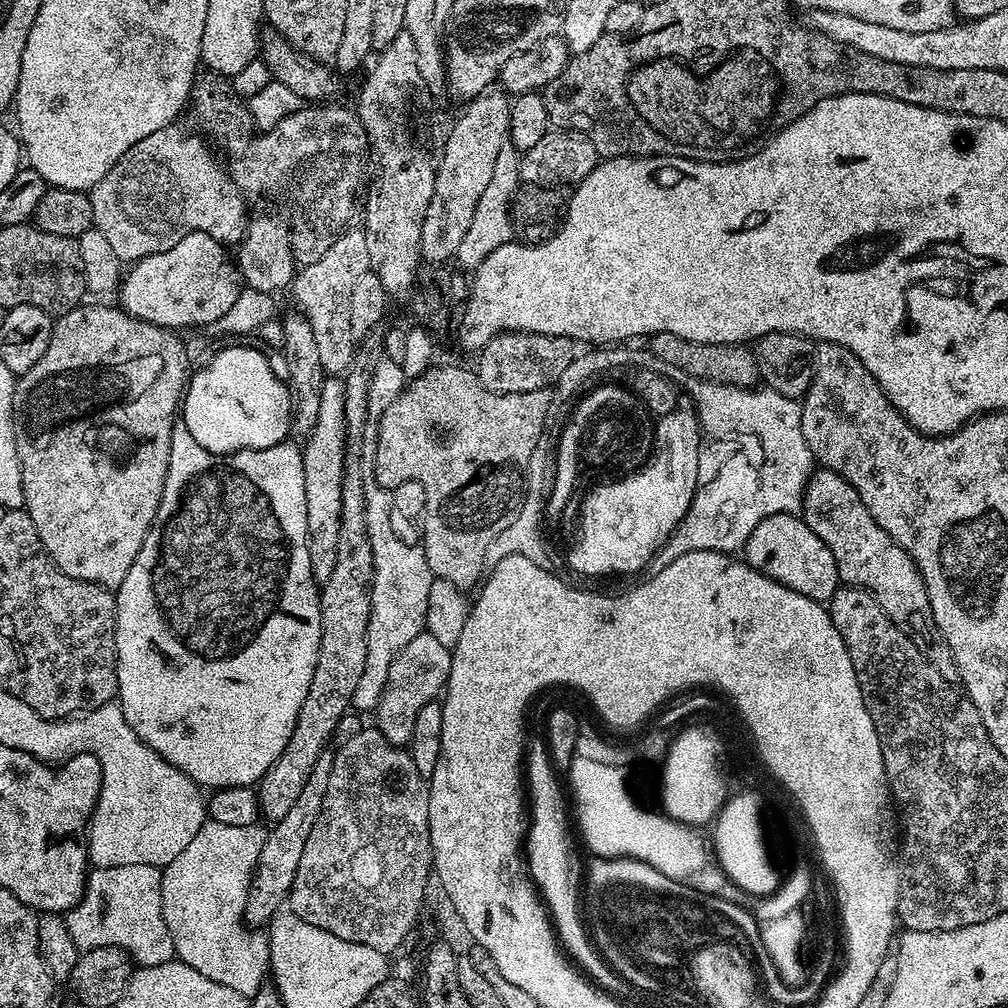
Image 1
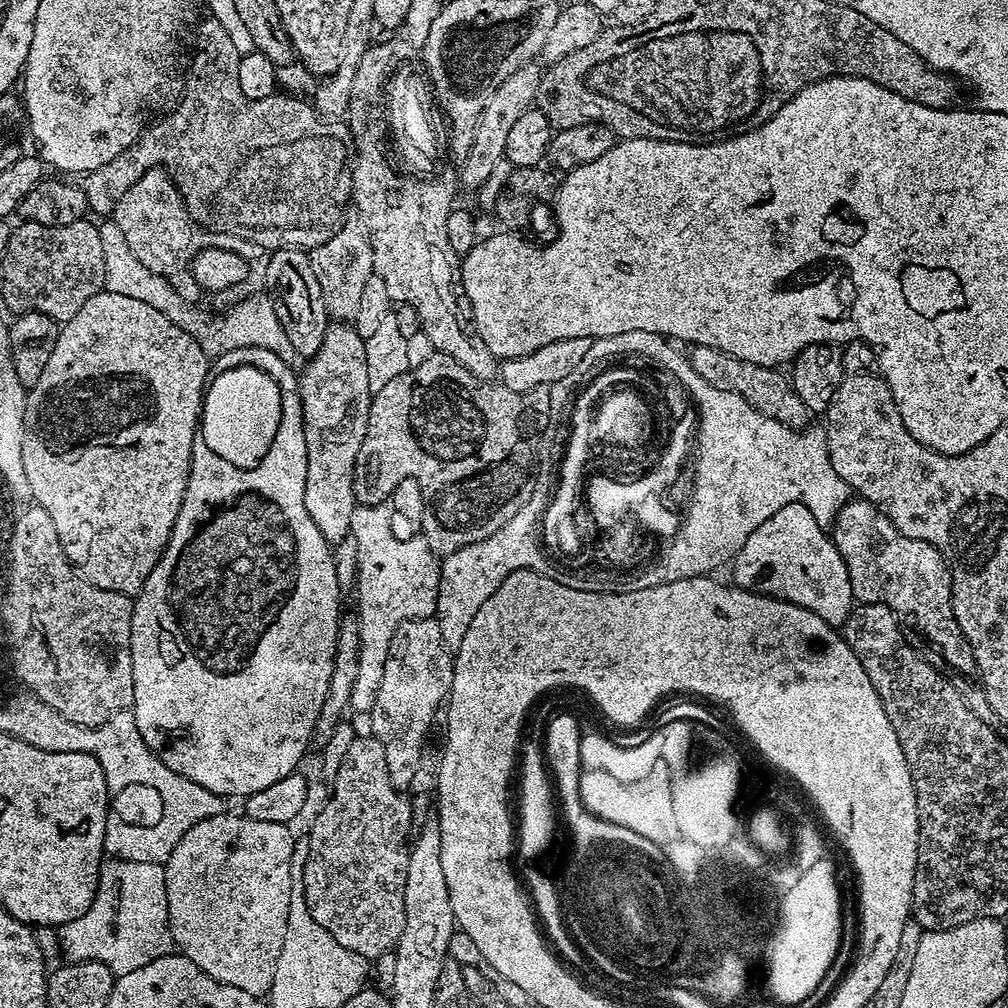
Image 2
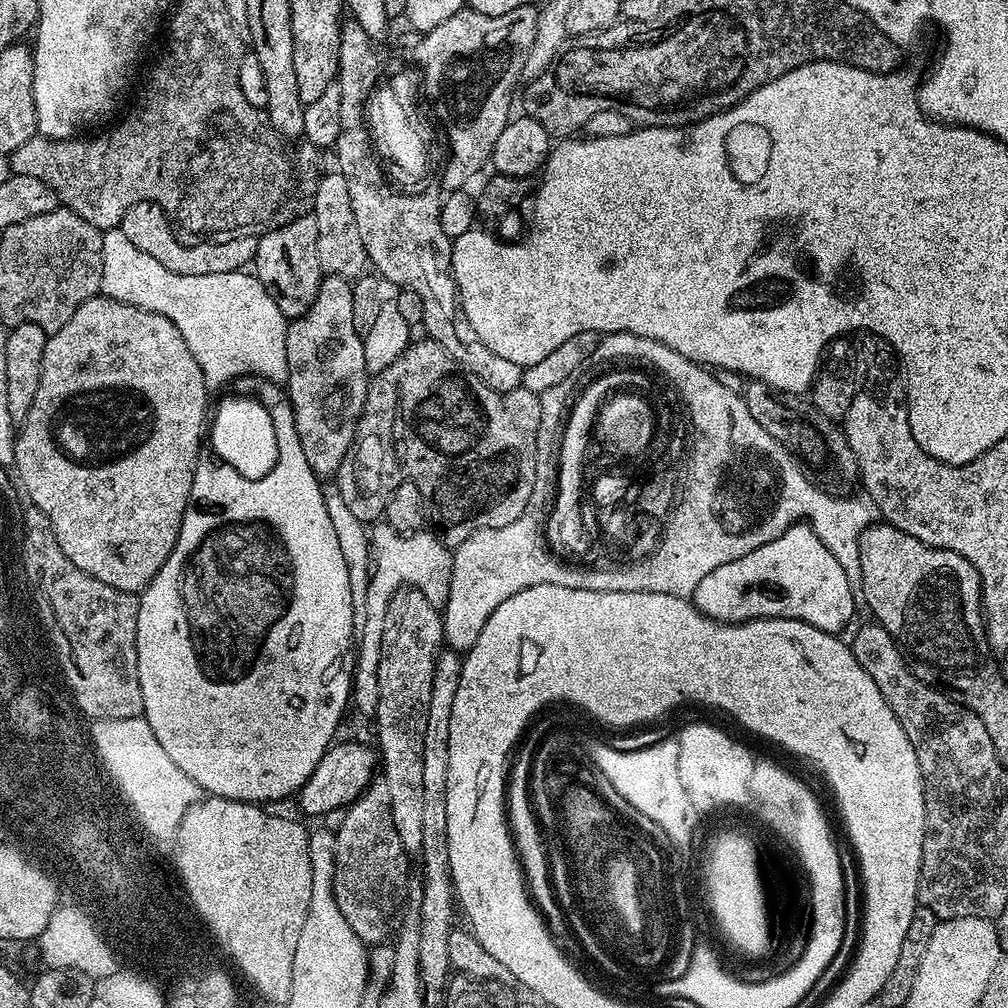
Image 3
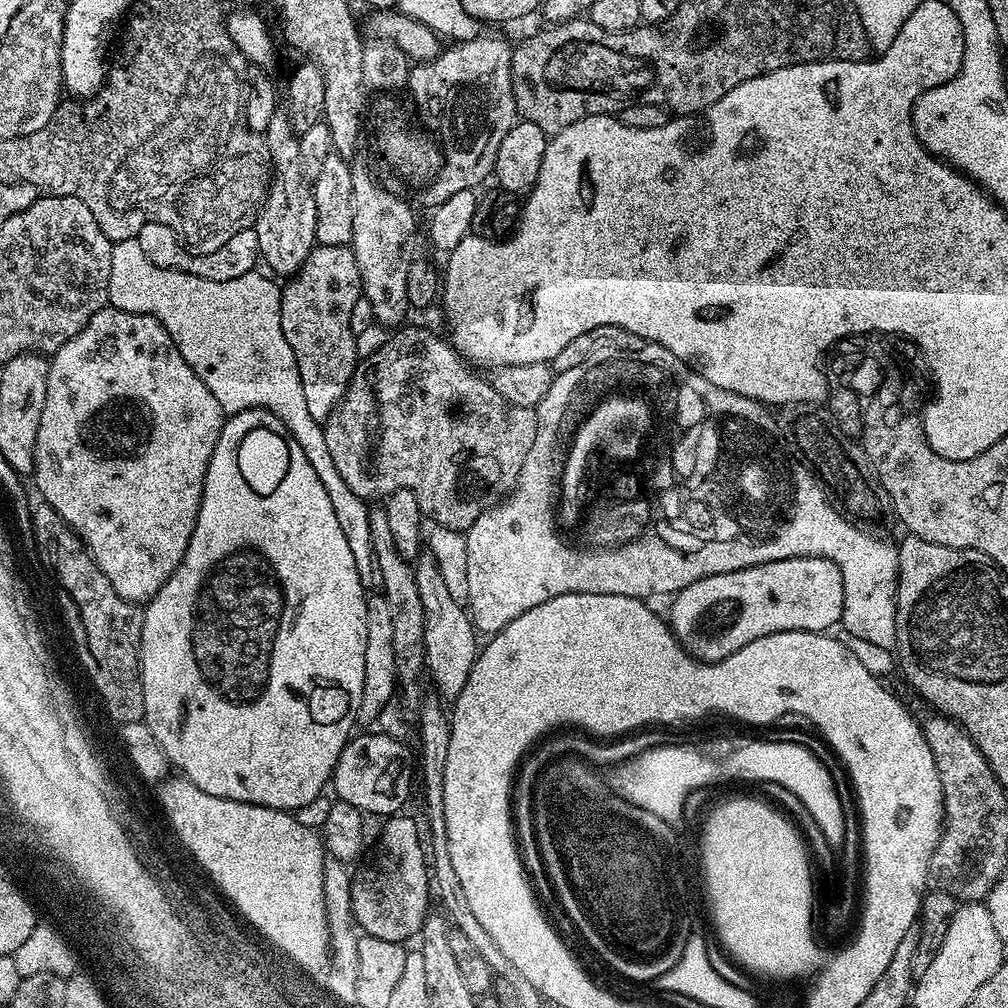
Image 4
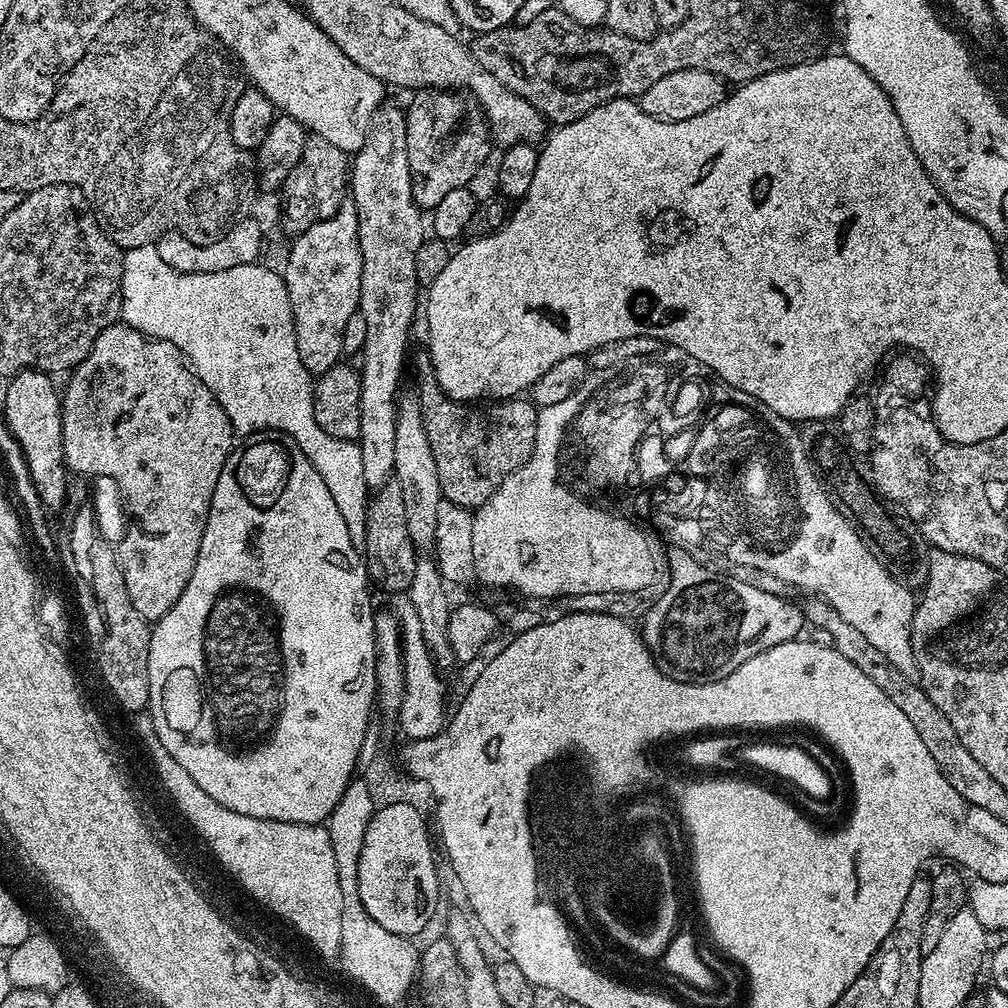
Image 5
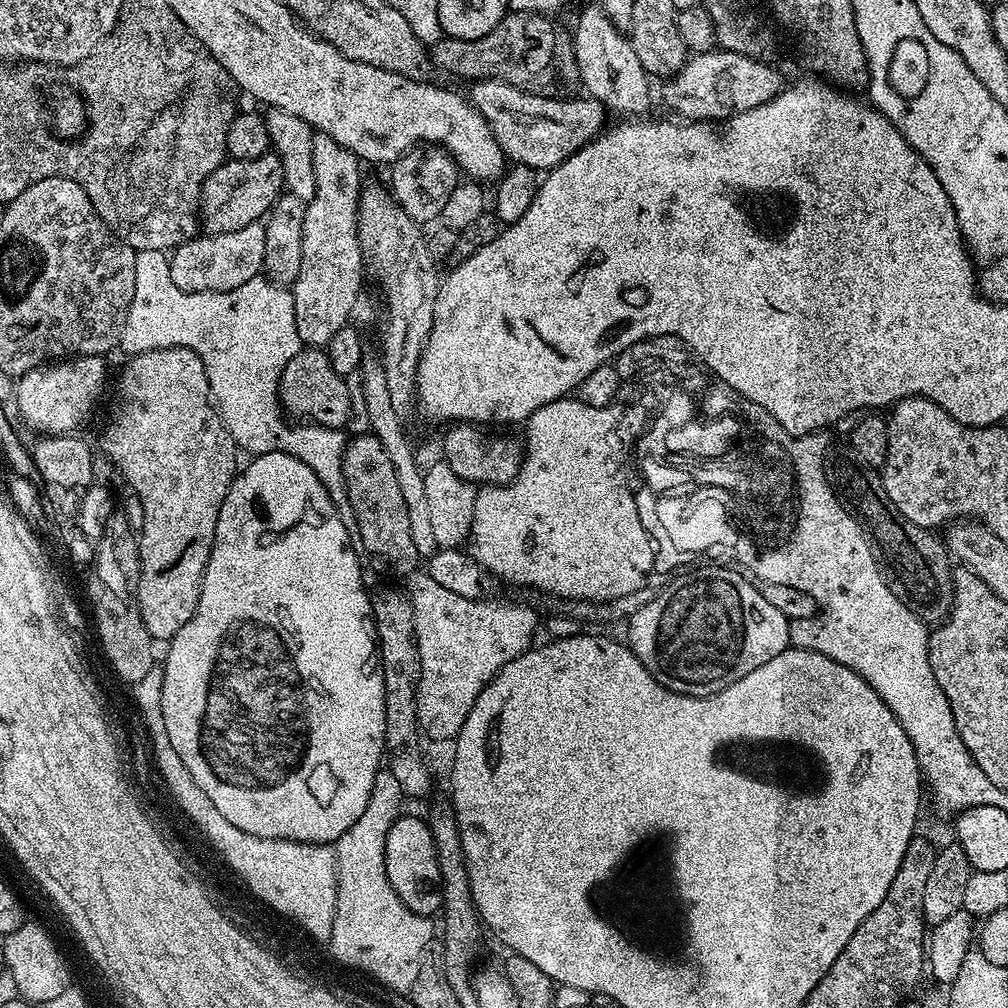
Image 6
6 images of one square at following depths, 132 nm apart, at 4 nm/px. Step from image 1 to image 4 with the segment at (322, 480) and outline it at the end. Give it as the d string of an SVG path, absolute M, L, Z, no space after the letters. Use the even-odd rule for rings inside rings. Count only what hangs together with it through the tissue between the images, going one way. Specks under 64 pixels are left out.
M317 244L300 271L285 284L280 294L282 334L294 350L310 418L324 422L348 395L352 376L358 371L356 336L350 330L350 310L362 298L358 262L347 244Z

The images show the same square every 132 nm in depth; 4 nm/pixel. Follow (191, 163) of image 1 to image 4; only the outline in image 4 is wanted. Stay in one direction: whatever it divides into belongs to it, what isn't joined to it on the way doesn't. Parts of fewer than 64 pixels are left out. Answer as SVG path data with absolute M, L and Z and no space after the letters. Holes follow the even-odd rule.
M150 222L142 226L142 230L134 238L138 246L142 246L142 254L146 254L146 258L150 258L154 266L175 272L185 272L198 278L206 278L210 282L230 282L234 278L242 278L247 272L253 271L257 267L256 260L258 264L261 259L255 227L238 230L238 234L234 234L234 238L226 242L226 246L218 246L218 250L210 254L189 252L176 232L170 230L170 226L162 226L158 222Z

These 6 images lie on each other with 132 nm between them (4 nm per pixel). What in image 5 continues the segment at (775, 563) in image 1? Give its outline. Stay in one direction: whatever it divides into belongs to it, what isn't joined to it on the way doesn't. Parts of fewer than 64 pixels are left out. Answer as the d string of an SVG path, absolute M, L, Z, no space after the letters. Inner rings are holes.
M680 555L674 556L674 567L676 580L673 581L671 592L653 608L648 626L642 630L648 653L670 678L687 684L709 684L715 680L724 680L734 674L738 666L750 662L754 654L762 654L782 642L797 639L801 635L800 627L805 627L801 605L791 604L791 599L756 590L750 584L732 581L728 576L709 569L701 571Z

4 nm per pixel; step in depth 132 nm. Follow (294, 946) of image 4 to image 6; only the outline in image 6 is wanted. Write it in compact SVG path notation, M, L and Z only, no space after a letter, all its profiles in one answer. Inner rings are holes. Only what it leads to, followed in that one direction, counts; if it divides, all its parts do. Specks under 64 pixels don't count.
M154 666L137 684L131 685L130 692L136 699L136 708L144 719L146 736L155 736L160 767L168 784L176 793L176 799L191 813L192 819L208 832L220 852L231 861L248 879L248 884L264 896L264 900L272 900L272 905L281 908L287 914L296 916L308 929L311 939L319 942L332 936L334 911L332 910L332 892L336 889L336 854L326 844L300 844L297 840L275 840L274 838L258 838L254 834L246 834L238 830L238 826L230 826L218 810L202 794L198 782L190 778L190 770L182 762L180 755L174 750L172 739L166 735L166 722L162 714L162 686L164 673Z

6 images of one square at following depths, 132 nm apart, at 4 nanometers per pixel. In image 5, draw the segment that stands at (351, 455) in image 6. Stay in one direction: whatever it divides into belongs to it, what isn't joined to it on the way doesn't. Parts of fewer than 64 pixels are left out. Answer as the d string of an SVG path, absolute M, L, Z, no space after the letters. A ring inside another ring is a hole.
M395 478L386 486L375 489L369 499L362 559L368 567L368 579L375 587L377 584L384 592L407 593L413 581L418 550L410 542L410 530L406 530L406 506L402 503L402 490Z

